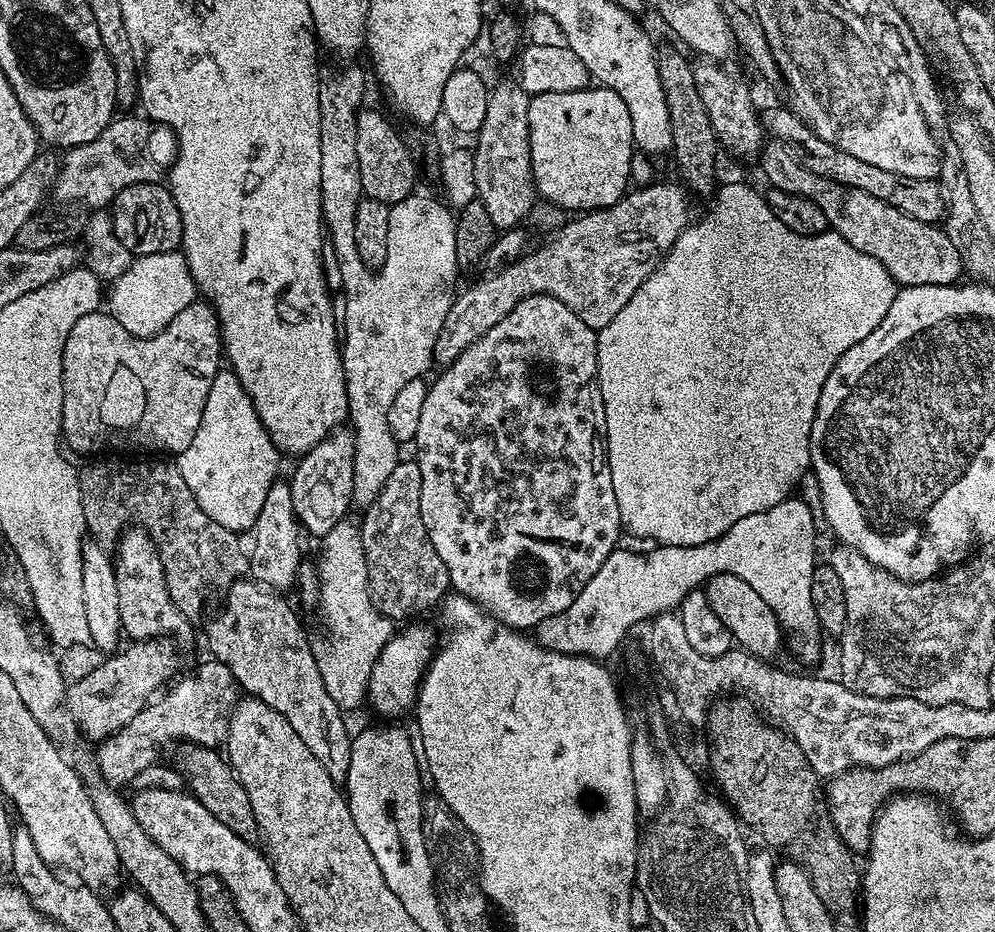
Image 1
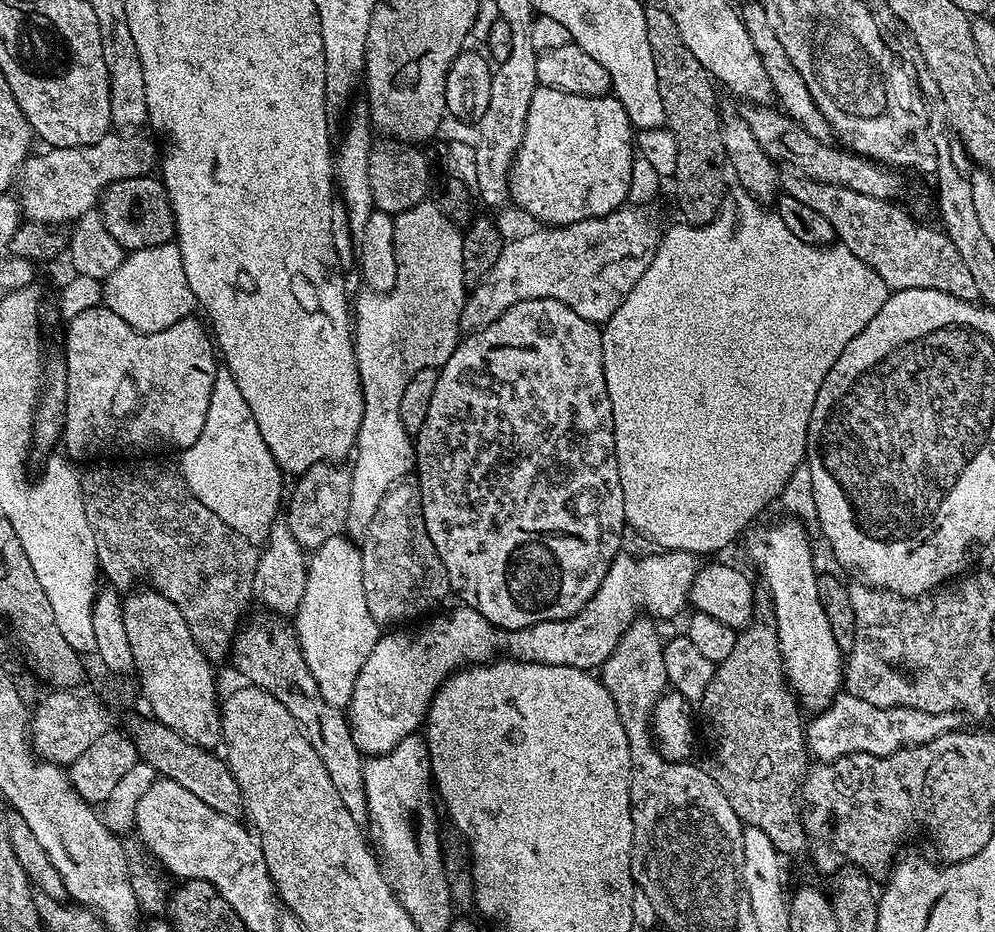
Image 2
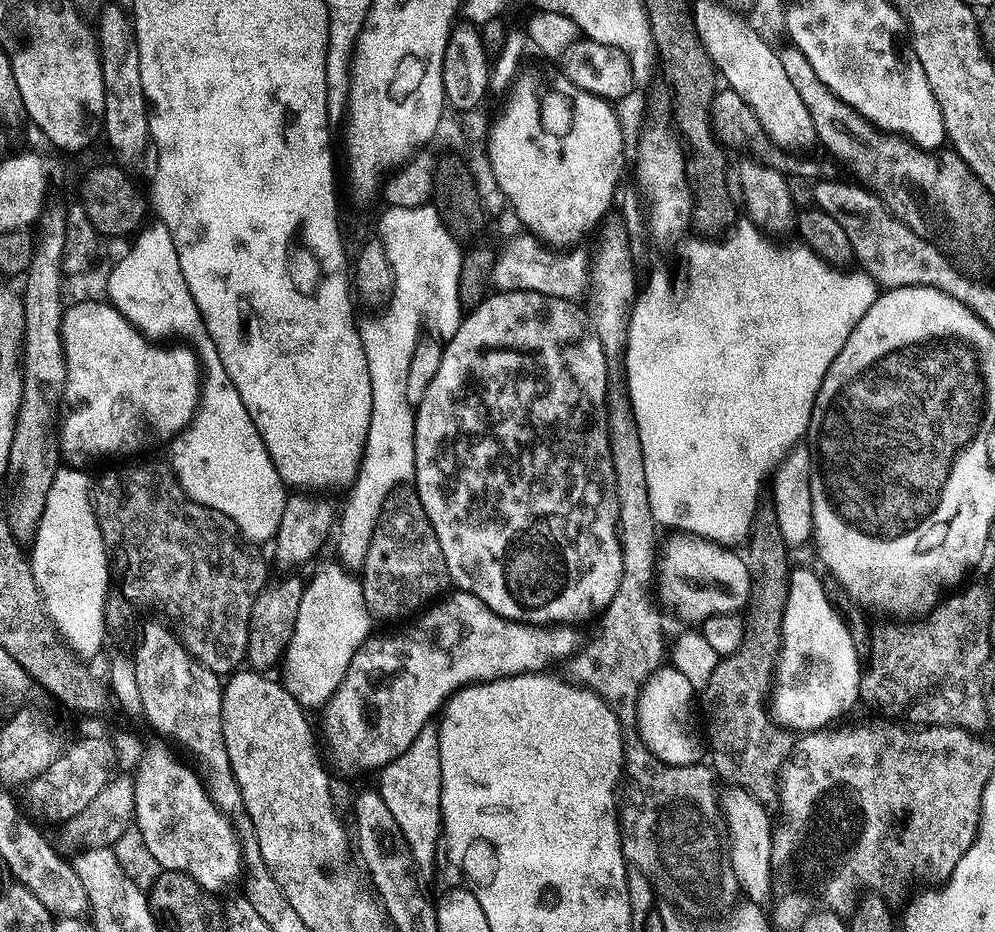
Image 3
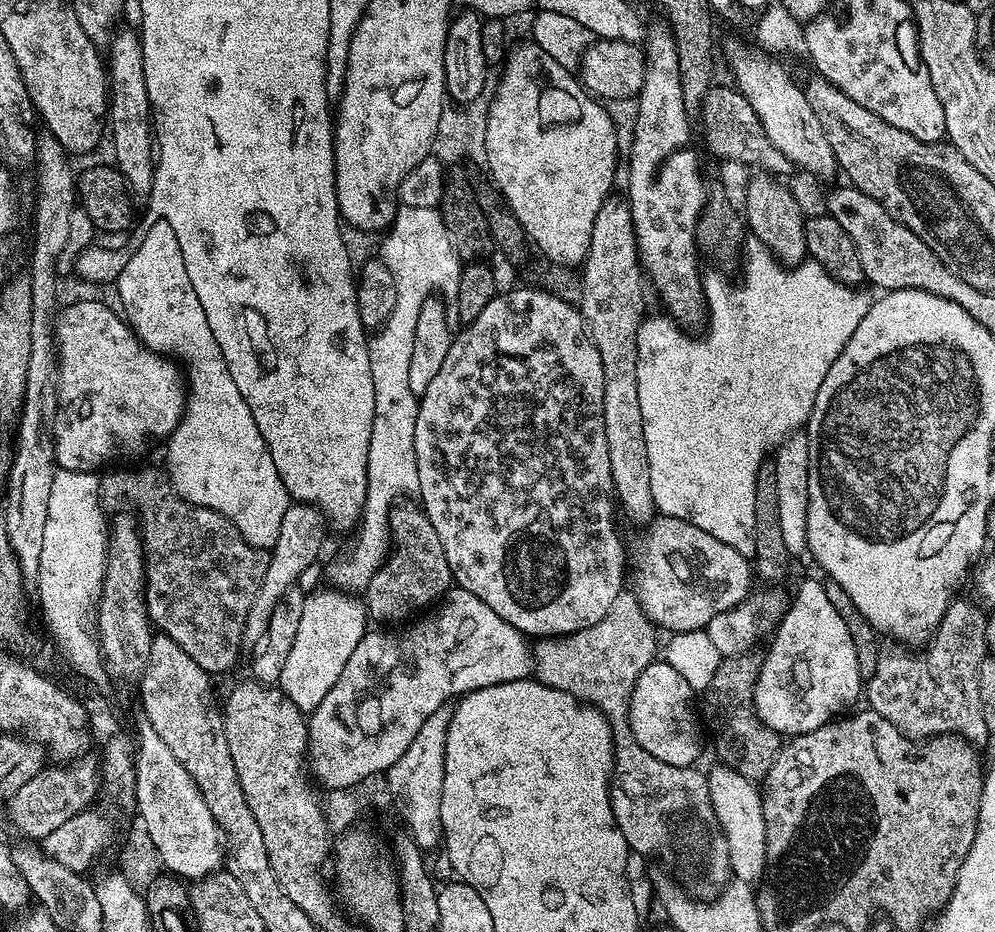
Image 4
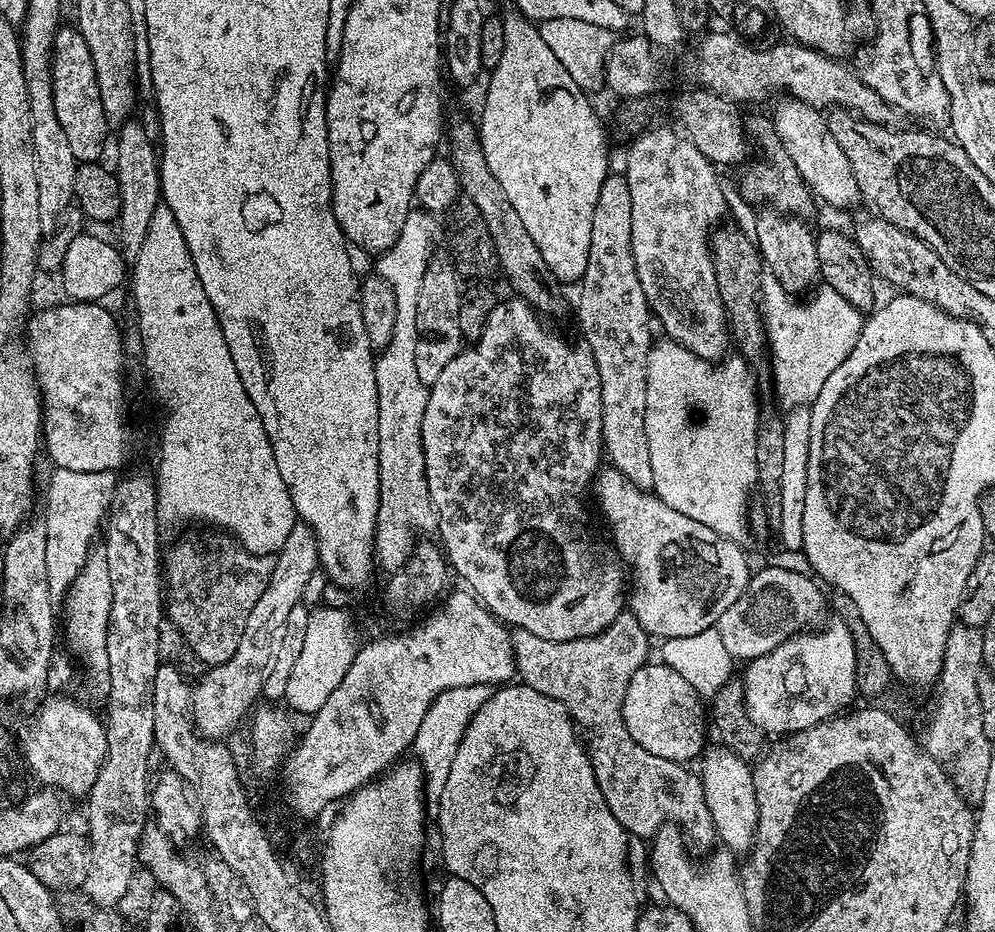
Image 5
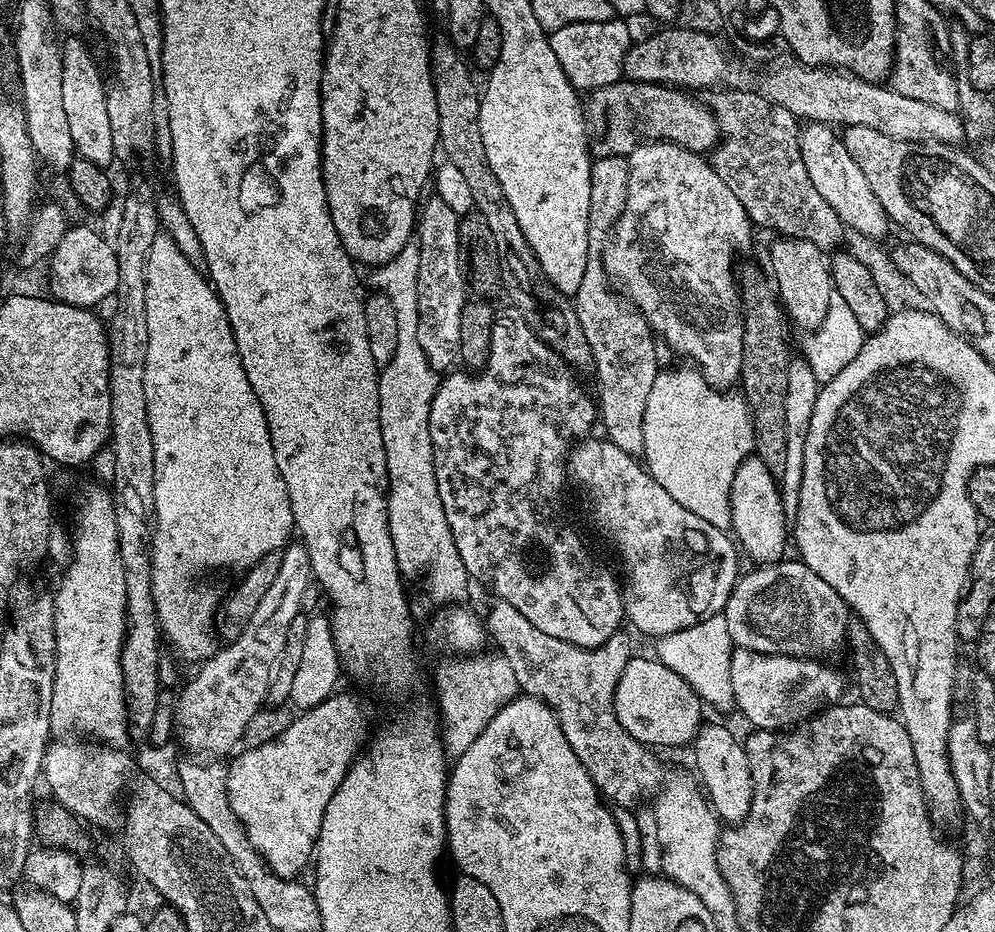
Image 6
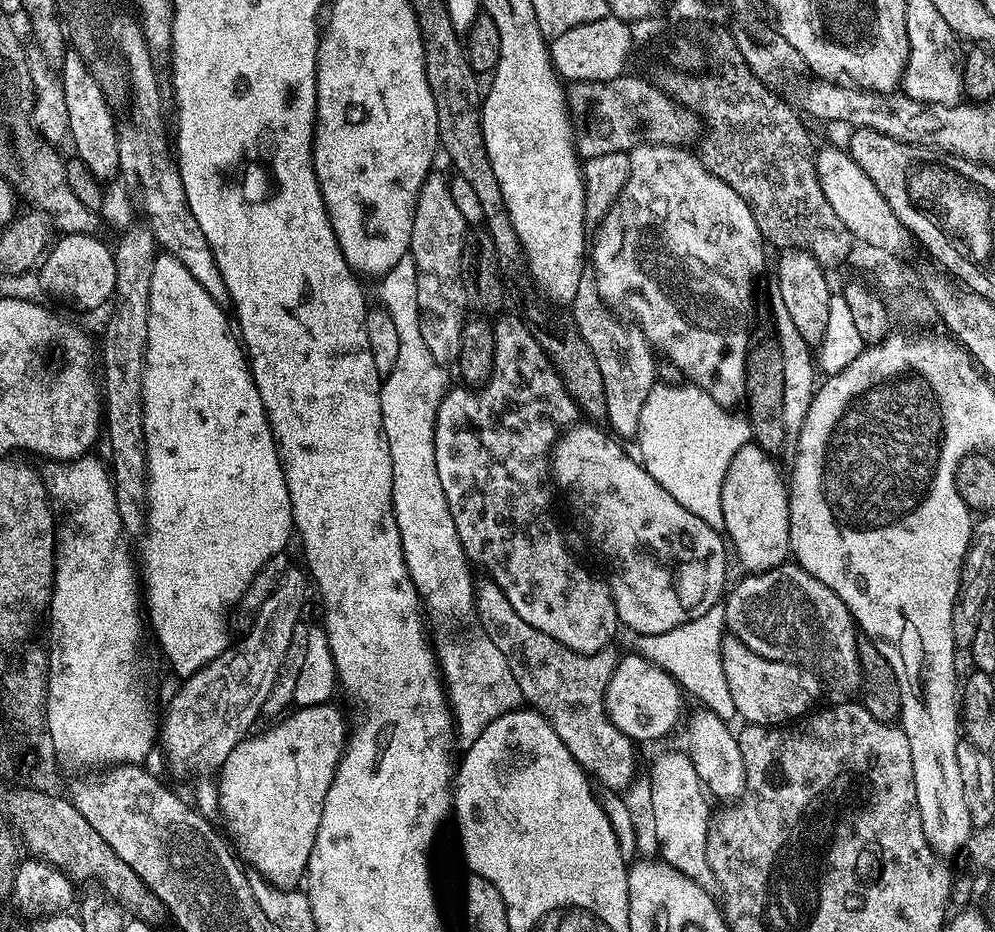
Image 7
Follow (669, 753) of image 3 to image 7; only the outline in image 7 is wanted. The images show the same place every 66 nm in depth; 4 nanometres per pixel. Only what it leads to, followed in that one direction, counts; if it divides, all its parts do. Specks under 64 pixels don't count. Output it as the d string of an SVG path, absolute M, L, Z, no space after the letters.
M631 655L619 657L616 672L606 686L604 709L610 722L614 722L614 726L618 726L618 730L632 741L660 740L675 726L680 716L682 689L673 676L666 674L666 670L642 655Z

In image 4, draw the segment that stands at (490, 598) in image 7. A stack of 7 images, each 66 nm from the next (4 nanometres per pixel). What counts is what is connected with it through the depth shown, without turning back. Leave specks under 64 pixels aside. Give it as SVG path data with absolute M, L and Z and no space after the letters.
M631 590L620 592L602 622L565 636L559 642L537 643L534 648L534 676L540 683L554 690L562 690L578 701L591 704L607 718L616 745L616 762L610 781L612 809L618 830L622 830L622 838L626 838L629 849L640 856L654 854L661 849L667 850L677 868L675 879L693 897L707 902L719 896L733 879L730 846L726 846L726 834L710 802L708 777L703 771L699 772L699 767L670 766L654 758L654 754L646 754L630 730L628 703L634 694L634 686L642 672L657 659L656 628L652 624L655 624L653 617L642 610L639 595Z

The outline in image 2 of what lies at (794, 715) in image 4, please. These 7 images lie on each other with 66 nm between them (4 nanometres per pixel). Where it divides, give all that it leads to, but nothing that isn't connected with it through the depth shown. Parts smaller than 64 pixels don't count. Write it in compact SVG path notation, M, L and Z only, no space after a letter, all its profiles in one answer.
M784 519L765 528L753 527L747 533L748 556L756 563L764 579L763 587L772 597L778 638L786 642L784 671L791 691L797 697L824 702L836 696L842 688L842 644L834 638L830 618L826 618L826 610L822 610L822 602L818 598L818 567L812 561L809 529L798 519Z

